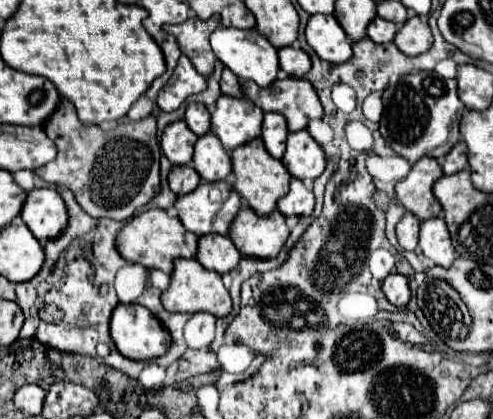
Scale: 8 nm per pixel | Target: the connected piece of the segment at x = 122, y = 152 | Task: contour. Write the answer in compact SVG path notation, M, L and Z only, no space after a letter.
M61 100L57 110L43 122L43 130L55 142L59 154L53 162L37 168L35 174L49 184L69 188L89 216L127 220L153 198L159 186L161 156L153 114L137 122L115 122L109 126L89 124L87 128L75 116L75 106L69 100Z

